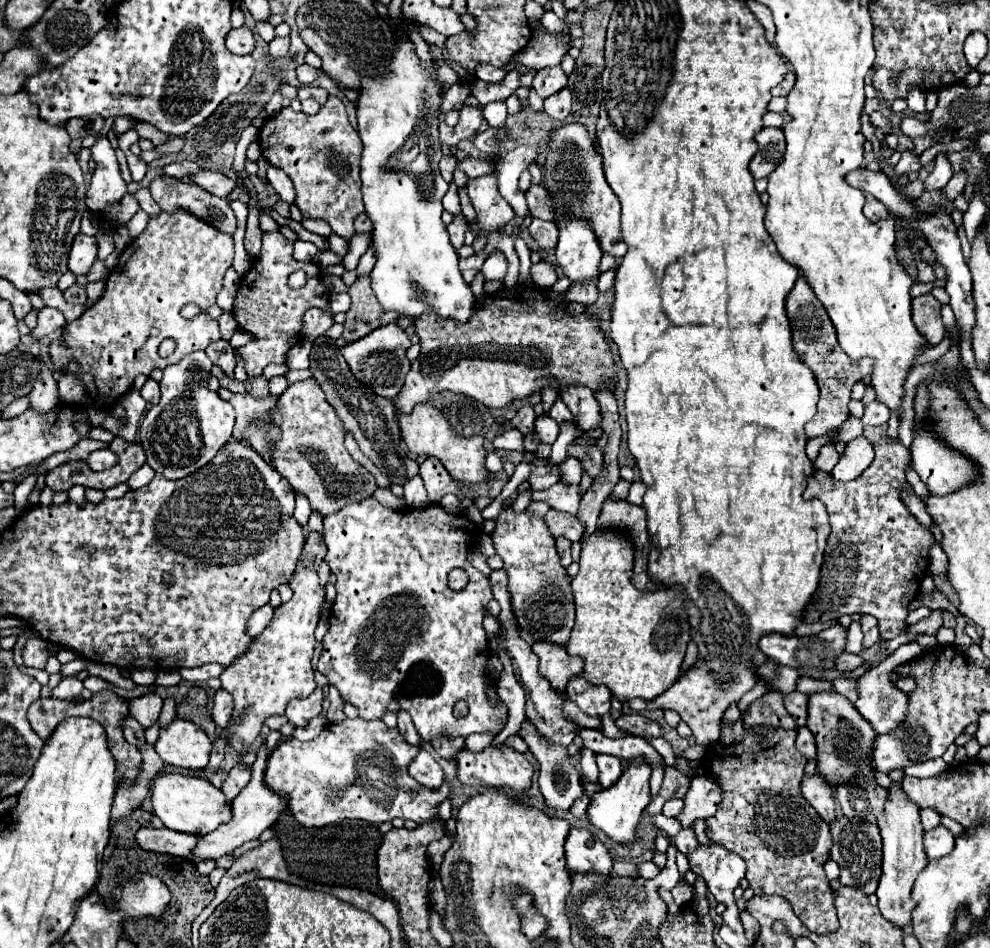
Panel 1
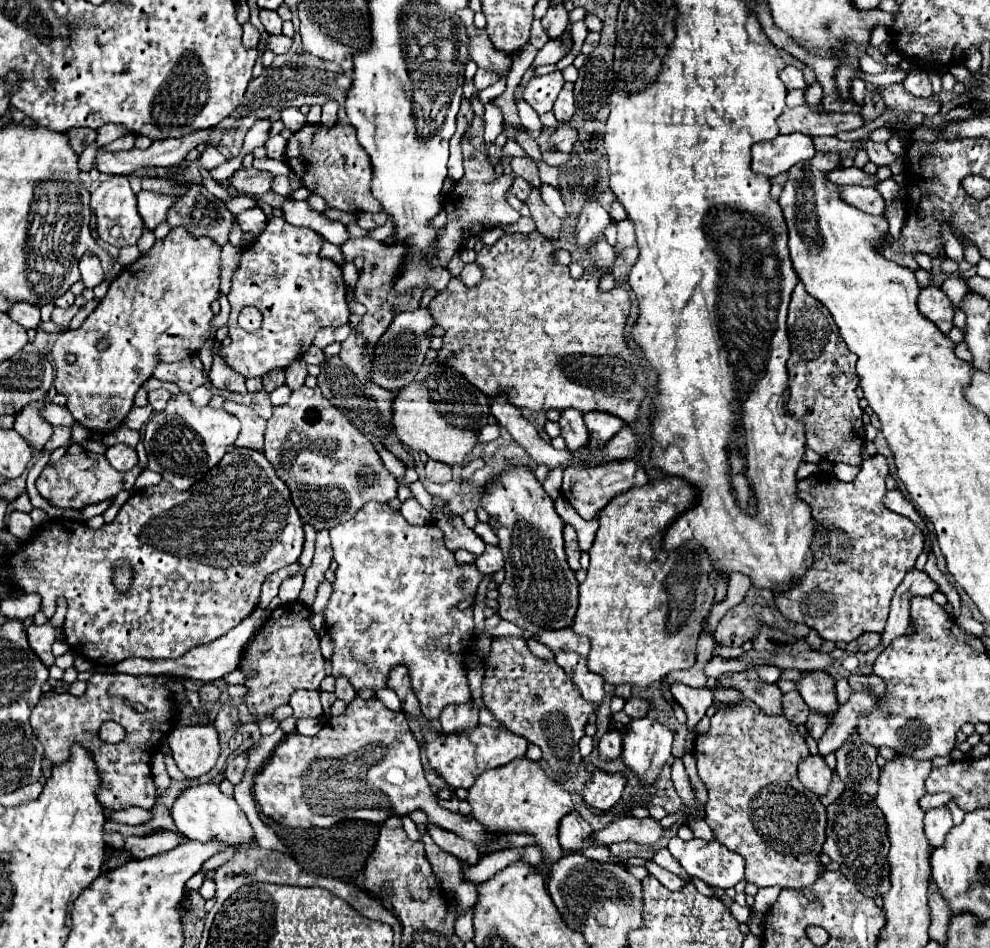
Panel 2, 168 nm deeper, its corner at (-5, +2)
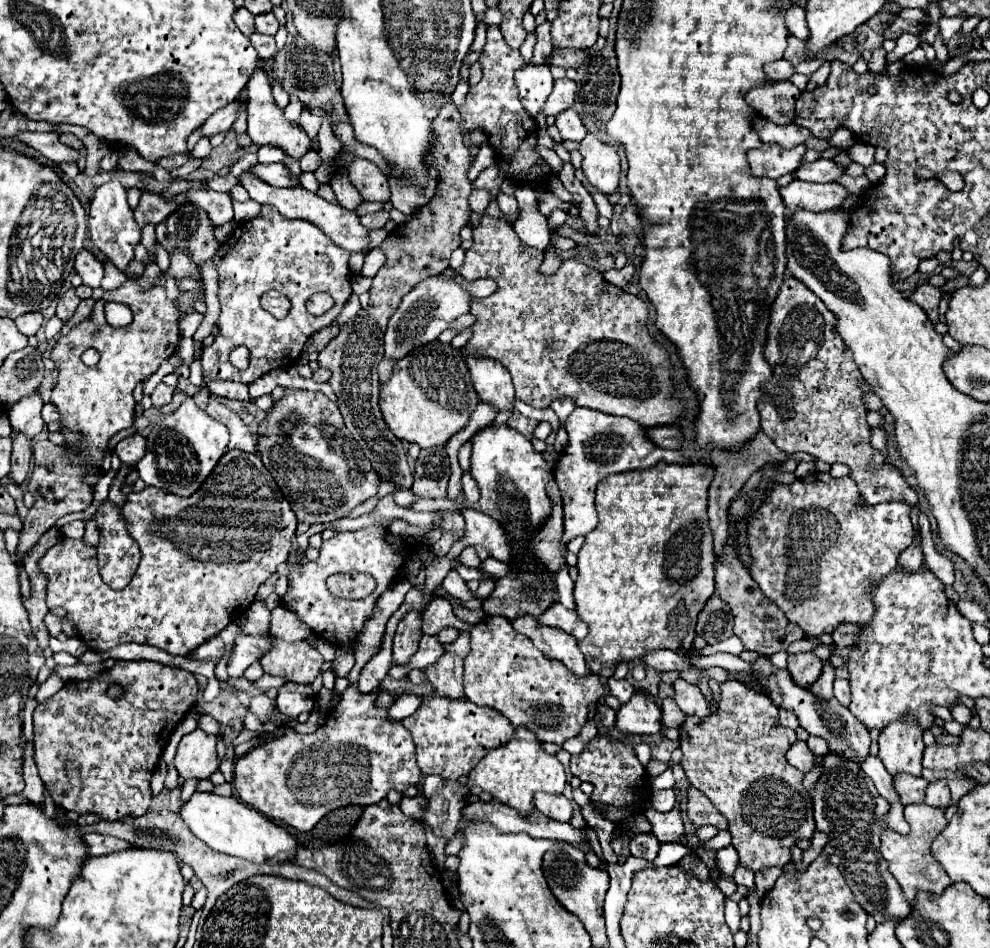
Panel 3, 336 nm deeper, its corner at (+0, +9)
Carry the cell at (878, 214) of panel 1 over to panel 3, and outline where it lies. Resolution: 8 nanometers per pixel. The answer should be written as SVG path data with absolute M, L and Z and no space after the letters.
M792 180L784 188L778 188L784 204L796 212L796 210L808 210L808 212L824 212L842 202L842 198L848 196L848 190L842 188L836 182L830 184L814 184L814 182L802 182Z

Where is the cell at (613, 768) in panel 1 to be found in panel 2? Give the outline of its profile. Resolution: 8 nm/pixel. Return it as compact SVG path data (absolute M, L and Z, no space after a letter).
M611 729L601 737L601 741L597 745L597 751L599 751L599 757L603 761L613 761L621 755L621 751L623 751L623 737L621 735L623 733Z

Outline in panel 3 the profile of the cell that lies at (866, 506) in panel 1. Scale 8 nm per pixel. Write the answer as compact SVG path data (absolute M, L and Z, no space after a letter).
M814 472L792 484L780 484L760 508L760 516L748 528L748 548L752 556L752 578L764 596L776 602L788 620L796 622L808 636L832 634L842 622L866 624L876 608L870 600L872 582L886 578L898 564L898 556L914 538L910 522L910 504L894 502L890 506L860 506L858 486L850 476L832 478Z

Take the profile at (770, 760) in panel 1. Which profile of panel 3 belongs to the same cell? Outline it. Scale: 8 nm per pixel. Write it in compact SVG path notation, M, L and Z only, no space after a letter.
M726 680L724 684L720 684L720 690L722 700L714 716L688 716L680 726L680 764L690 784L700 790L714 804L714 808L730 820L732 846L740 854L740 864L754 872L768 866L784 868L790 862L790 848L802 838L812 838L816 828L812 814L812 798L802 786L804 774L798 768L790 766L784 758L784 752L796 742L796 732L784 728L778 722L778 708L766 694L748 690L738 680Z

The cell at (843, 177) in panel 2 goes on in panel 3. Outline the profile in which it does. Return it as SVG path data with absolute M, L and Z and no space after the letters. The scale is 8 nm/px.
M820 158L810 164L800 164L794 172L794 178L802 182L834 182L842 174L844 174L844 168L836 166L832 160Z

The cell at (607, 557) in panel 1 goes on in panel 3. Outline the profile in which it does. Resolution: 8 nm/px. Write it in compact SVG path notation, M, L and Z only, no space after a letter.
M660 462L652 470L612 474L598 484L596 508L600 522L586 534L578 552L578 580L574 588L576 612L590 628L588 636L578 642L578 648L594 674L610 678L618 662L630 662L660 648L688 654L696 636L696 616L714 594L714 544L706 512L712 472L714 468L704 464Z

